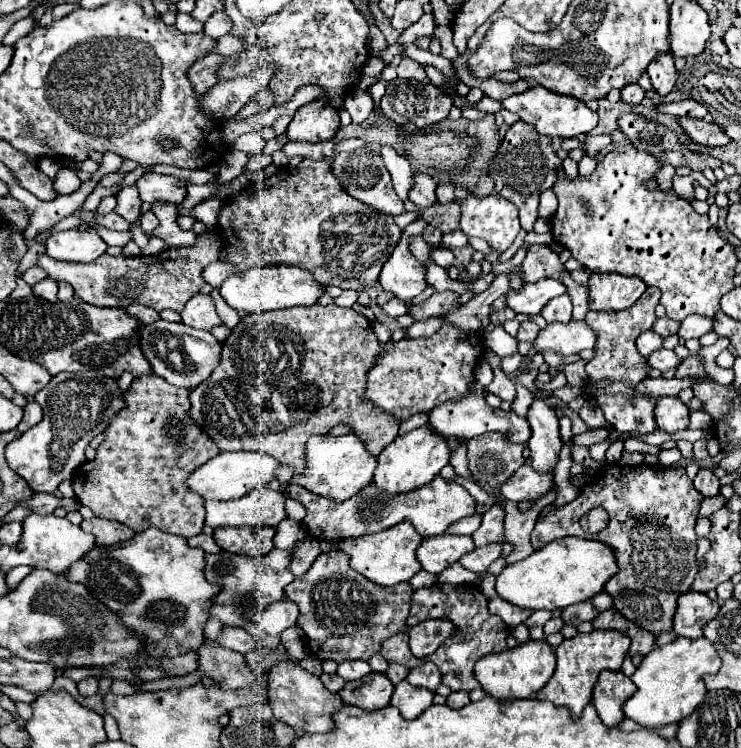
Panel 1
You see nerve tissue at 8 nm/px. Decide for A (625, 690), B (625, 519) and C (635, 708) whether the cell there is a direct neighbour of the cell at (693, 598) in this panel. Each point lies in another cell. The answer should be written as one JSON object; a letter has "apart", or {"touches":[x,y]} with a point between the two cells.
{"A":"apart","B":{"touches":[676,607]},"C":{"touches":[690,638]}}

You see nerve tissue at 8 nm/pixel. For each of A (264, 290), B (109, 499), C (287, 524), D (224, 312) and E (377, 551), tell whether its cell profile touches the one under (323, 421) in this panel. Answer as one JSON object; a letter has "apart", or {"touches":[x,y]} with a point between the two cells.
{"A":{"touches":[278,309]},"B":{"touches":[200,425]},"C":"apart","D":{"touches":[238,322]},"E":"apart"}

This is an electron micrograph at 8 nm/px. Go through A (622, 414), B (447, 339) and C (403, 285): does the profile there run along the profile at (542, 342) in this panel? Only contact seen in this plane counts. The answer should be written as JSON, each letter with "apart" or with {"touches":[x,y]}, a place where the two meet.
{"A":{"touches":[593,331]},"B":"apart","C":"apart"}

